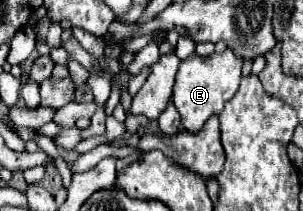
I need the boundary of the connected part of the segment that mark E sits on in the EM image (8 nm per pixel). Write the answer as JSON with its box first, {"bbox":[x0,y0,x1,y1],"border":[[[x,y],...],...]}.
{"bbox":[173,51,243,133],"border":[[[233,51],[213,53],[211,57],[191,55],[181,61],[177,81],[173,87],[173,105],[181,115],[181,127],[189,133],[197,133],[211,115],[221,113],[223,105],[237,93],[241,81],[241,65],[243,61],[233,55]]]}

